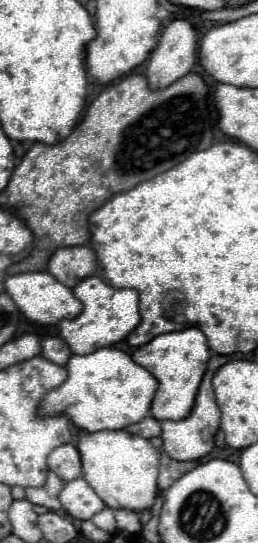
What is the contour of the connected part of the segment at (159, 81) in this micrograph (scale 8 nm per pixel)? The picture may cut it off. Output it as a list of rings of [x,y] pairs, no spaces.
[[[173,19],[161,33],[159,45],[151,53],[145,77],[153,91],[165,89],[185,77],[197,59],[197,31],[185,19]]]

